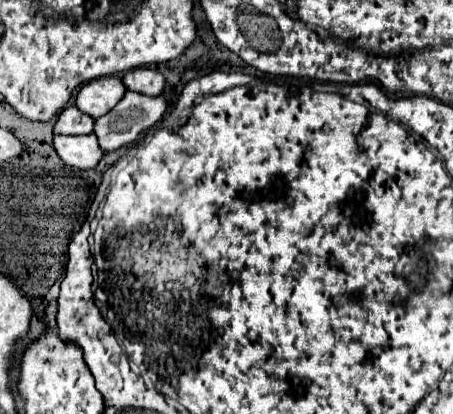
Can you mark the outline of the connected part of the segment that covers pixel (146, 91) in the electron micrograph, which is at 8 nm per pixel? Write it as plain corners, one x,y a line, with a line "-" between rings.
139,67
125,73
123,83
129,91
137,91
143,95
159,95
165,89
165,77
157,69

